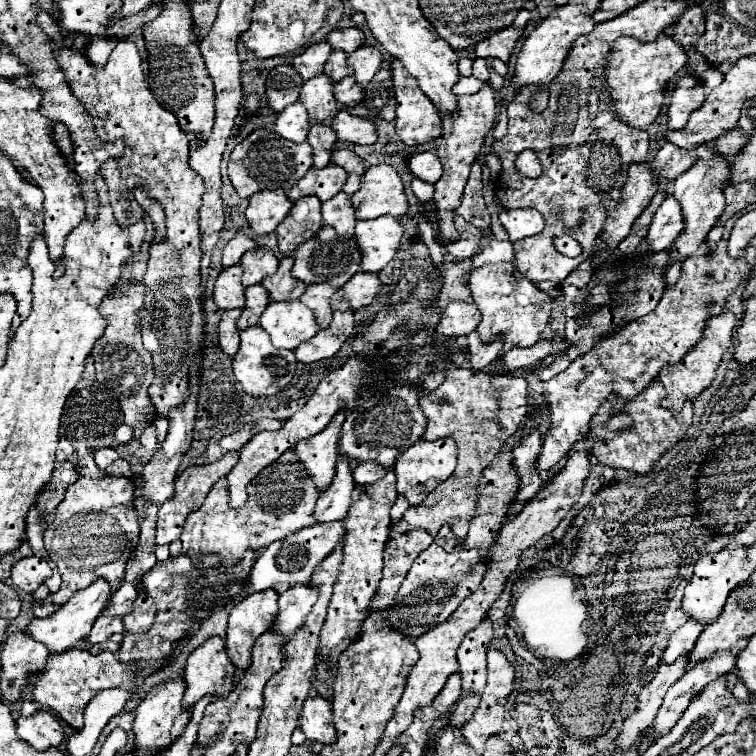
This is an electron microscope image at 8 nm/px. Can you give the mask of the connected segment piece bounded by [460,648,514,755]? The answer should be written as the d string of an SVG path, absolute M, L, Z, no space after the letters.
M494 648L488 650L488 682L486 688L482 692L482 700L478 704L478 708L474 710L472 718L468 722L464 722L464 726L460 728L464 738L468 740L470 746L476 748L477 754L482 755L485 751L486 738L494 736L500 732L500 726L504 722L504 706L506 706L506 698L512 692L512 682L514 682L514 666L510 666L510 662L506 660L506 656Z

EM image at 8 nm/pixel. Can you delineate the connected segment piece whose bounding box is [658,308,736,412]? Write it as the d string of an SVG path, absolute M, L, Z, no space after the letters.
M722 308L722 314L710 316L710 322L706 324L702 342L698 342L698 346L694 346L694 350L690 350L690 354L686 354L686 358L682 358L682 362L676 362L674 366L666 366L666 370L662 370L662 374L658 374L660 382L666 388L666 398L662 400L664 408L678 412L682 408L684 400L696 398L704 388L710 386L710 382L716 376L716 368L720 364L722 354L732 344L734 326L736 326L736 316L728 308Z

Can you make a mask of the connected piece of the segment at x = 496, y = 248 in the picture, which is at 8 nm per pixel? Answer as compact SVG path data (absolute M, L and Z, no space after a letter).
M492 238L486 246L482 246L482 252L478 252L474 258L472 258L472 266L482 266L482 264L488 264L488 262L514 262L514 249L512 242L502 242L502 240L496 240Z

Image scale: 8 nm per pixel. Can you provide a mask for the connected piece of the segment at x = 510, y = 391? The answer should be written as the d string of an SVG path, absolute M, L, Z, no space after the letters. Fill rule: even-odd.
M452 368L432 394L420 398L420 408L428 418L422 438L454 438L458 448L458 464L454 474L426 494L420 504L410 506L403 514L403 519L411 527L428 530L433 537L440 526L448 524L456 538L464 540L468 532L468 520L472 518L476 506L476 486L480 472L492 464L504 442L518 430L522 416L528 412L528 382L522 376L494 376L490 372ZM440 398L446 402L442 404Z

